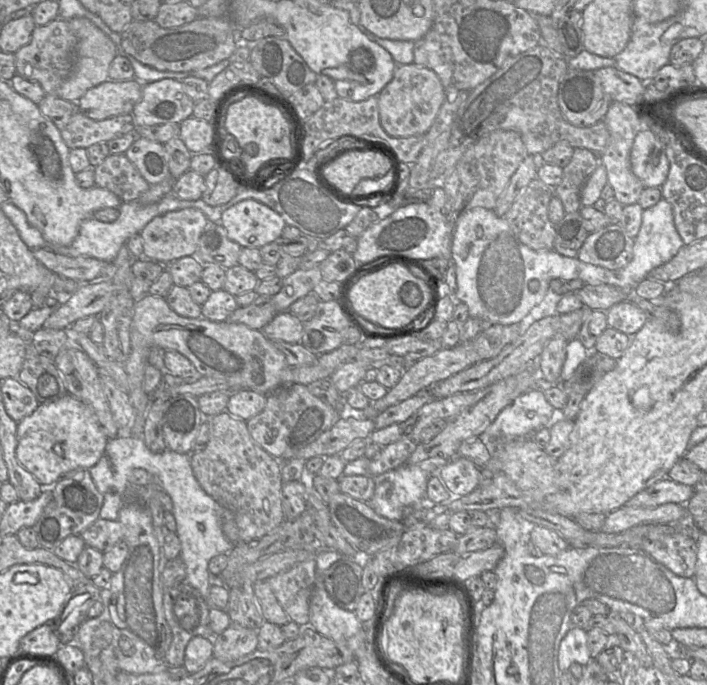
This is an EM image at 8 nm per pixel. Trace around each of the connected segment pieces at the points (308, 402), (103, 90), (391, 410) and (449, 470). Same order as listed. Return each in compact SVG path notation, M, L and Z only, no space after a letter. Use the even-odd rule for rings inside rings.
M294 383L268 394L264 409L247 421L247 428L260 447L277 460L286 461L331 428L340 415L336 408L312 394L308 385Z
M136 79L107 80L88 90L78 101L77 110L93 120L105 120L118 115L132 114L142 97L143 83Z
M430 389L422 390L416 395L396 404L379 413L374 418L376 429L382 429L395 423L405 422L410 416L418 411L423 405L433 401Z
M456 456L441 466L437 474L453 496L464 496L479 486L481 468L467 458Z

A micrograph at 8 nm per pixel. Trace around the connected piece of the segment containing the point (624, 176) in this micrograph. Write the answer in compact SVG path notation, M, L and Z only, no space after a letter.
M611 102L602 121L608 129L609 139L604 151L598 154L600 163L606 169L608 183L614 190L614 197L623 206L635 204L638 202L644 186L632 171L630 152L634 139L643 129L643 123L646 123L646 119L643 112L635 110L633 106L620 102Z

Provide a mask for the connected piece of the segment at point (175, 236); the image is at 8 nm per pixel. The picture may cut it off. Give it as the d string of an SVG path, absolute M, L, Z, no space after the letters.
M197 208L171 211L153 218L139 233L143 240L143 257L167 265L180 258L195 256L198 240L207 223L208 219Z

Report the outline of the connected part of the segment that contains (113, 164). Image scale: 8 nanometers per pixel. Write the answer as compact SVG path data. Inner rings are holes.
M125 154L109 155L93 172L95 186L114 193L122 202L136 201L151 186Z

